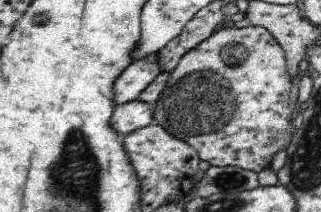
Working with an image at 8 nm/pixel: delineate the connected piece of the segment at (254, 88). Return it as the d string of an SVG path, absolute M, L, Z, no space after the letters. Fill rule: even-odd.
M263 26L247 27L222 27L214 31L206 40L200 41L194 48L184 53L174 70L171 70L169 79L166 81L164 90L160 93L158 100L153 104L152 125L160 125L170 135L188 143L201 160L210 162L211 166L239 166L246 170L252 170L259 173L264 168L268 168L274 155L289 145L292 135L295 133L295 127L292 125L294 117L294 105L290 103L291 74L288 72L286 56L280 43L272 36L272 33Z

